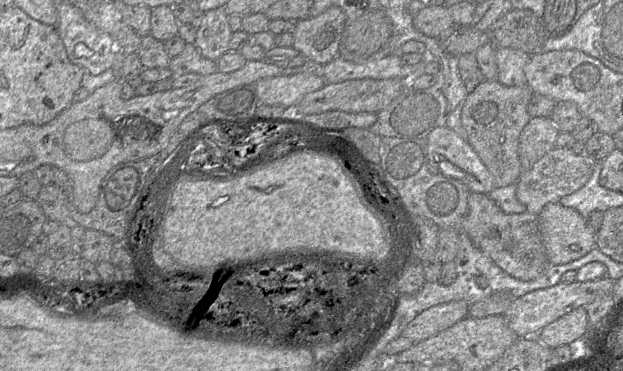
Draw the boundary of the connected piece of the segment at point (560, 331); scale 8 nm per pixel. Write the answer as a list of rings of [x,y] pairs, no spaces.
[[[578,307],[548,324],[536,336],[529,337],[537,337],[544,345],[553,349],[562,345],[569,345],[579,338],[583,338],[587,333],[588,319],[586,309],[585,307]]]

